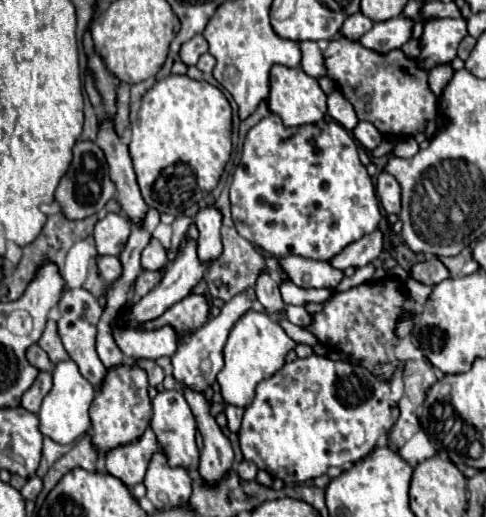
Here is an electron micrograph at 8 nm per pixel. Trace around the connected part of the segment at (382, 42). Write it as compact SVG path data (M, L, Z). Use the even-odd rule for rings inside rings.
M404 17L388 19L382 23L374 23L374 27L364 33L358 43L366 49L378 51L378 53L390 53L394 49L400 49L412 35L412 21Z

